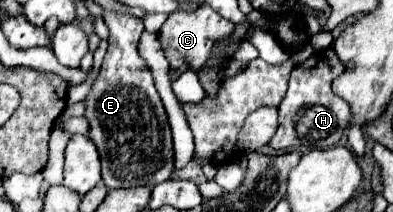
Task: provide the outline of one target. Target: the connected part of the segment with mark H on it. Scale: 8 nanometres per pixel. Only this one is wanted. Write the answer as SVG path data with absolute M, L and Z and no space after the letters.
M332 48L314 52L306 62L298 64L290 76L288 92L280 102L280 126L270 140L272 148L310 146L310 148L332 148L340 142L350 124L350 106L344 98L334 94L332 82L342 74L342 62Z

